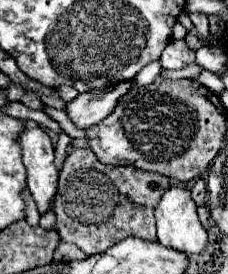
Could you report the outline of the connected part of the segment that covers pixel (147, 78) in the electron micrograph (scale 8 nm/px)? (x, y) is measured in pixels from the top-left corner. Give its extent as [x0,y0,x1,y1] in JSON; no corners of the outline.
[133,63,161,87]

